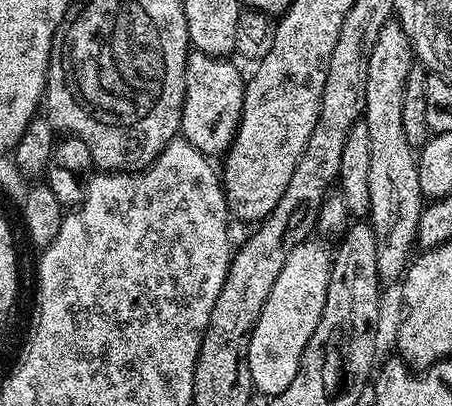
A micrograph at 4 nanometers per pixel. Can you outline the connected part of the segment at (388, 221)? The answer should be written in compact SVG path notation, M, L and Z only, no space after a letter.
M397 21L383 25L375 49L371 51L371 62L367 65L367 101L363 121L371 136L371 205L367 222L375 229L375 265L382 280L400 280L411 262L417 242L417 222L423 210L423 196L419 189L419 169L415 149L403 134L403 89L407 85L407 73L415 66L411 35Z

